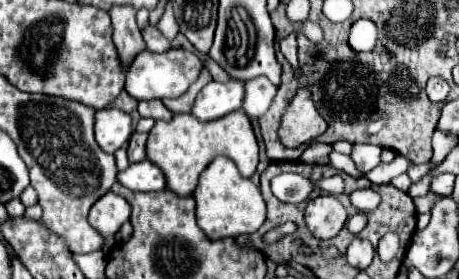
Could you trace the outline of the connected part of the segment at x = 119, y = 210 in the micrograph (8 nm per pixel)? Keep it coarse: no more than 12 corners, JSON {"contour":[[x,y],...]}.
{"contour":[[107,192],[89,224],[103,238],[103,252],[115,246],[117,230],[129,220],[125,198]]}

